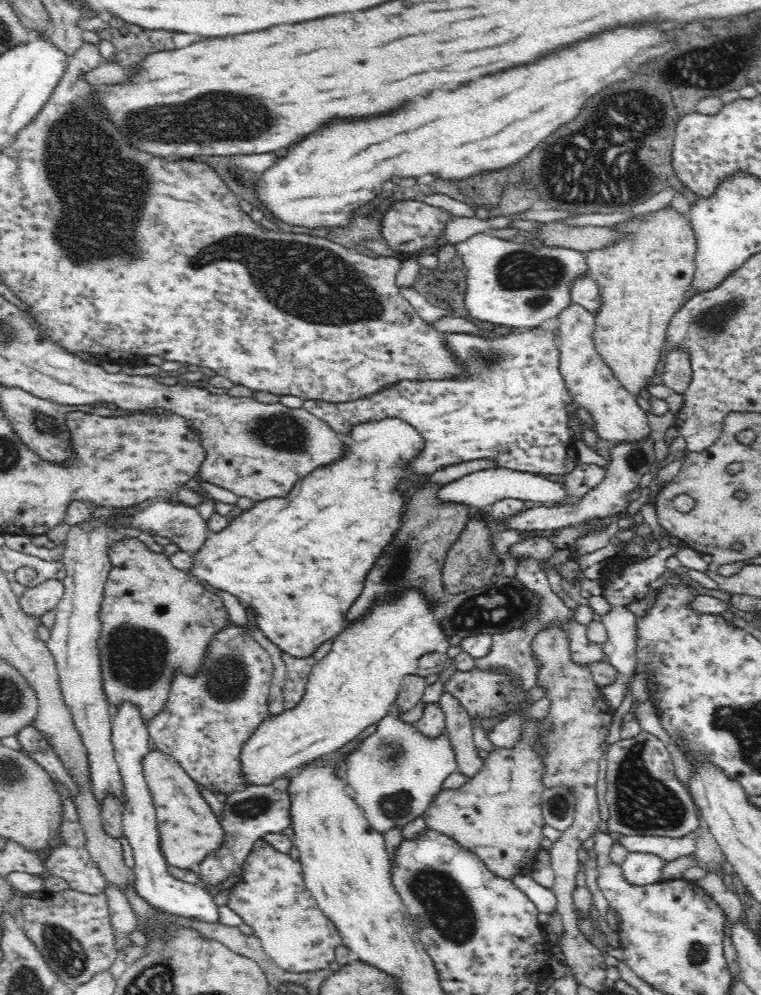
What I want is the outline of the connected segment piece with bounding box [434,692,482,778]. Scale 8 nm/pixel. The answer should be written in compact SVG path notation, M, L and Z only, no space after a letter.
M449 692L437 693L434 698L444 709L446 715L444 734L451 740L461 773L472 778L482 766L478 748L474 744L474 730L472 730L474 716L468 715L460 700Z

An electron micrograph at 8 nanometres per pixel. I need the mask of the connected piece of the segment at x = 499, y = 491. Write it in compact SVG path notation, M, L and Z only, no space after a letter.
M508 468L474 472L470 476L442 485L442 490L440 490L440 500L463 503L478 510L496 506L502 500L522 500L523 502L530 501L539 505L550 506L562 503L566 496L562 483L553 482L542 475L519 472Z

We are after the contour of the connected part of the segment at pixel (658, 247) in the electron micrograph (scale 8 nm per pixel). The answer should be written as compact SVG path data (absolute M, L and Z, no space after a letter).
M671 206L648 214L640 214L634 220L630 219L614 226L614 230L617 234L621 234L616 242L585 253L588 268L591 270L589 276L598 283L603 298L601 311L594 316L597 323L593 339L596 350L610 366L622 386L630 394L638 395L646 385L646 381L655 374L662 350L666 347L667 329L671 318L682 306L692 288L691 284L697 269L695 263L697 239L689 215Z

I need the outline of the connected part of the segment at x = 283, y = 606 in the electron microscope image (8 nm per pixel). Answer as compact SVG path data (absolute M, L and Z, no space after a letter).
M389 418L358 424L353 427L350 432L350 445L345 455L341 456L337 462L328 466L318 468L314 472L305 476L298 481L294 489L286 497L271 497L258 501L258 504L244 511L242 516L238 516L226 530L222 532L212 533L206 541L204 548L199 550L194 556L194 566L190 572L196 577L206 588L217 592L228 592L235 596L240 604L246 610L250 610L254 614L257 627L266 636L270 638L278 648L282 648L286 654L294 656L294 658L307 659L313 657L313 654L324 644L332 642L335 637L341 635L354 620L346 618L346 612L350 610L352 602L362 594L364 590L364 578L370 572L370 568L380 562L382 555L392 546L396 545L397 536L403 529L403 516L408 510L410 504L411 483L409 478L412 478L410 472L406 472L407 468L402 468L402 460L410 461L410 456L414 456L414 448L418 448L418 444L422 444L422 436L418 436L418 432L414 432L414 428L410 428L405 420L399 418Z

